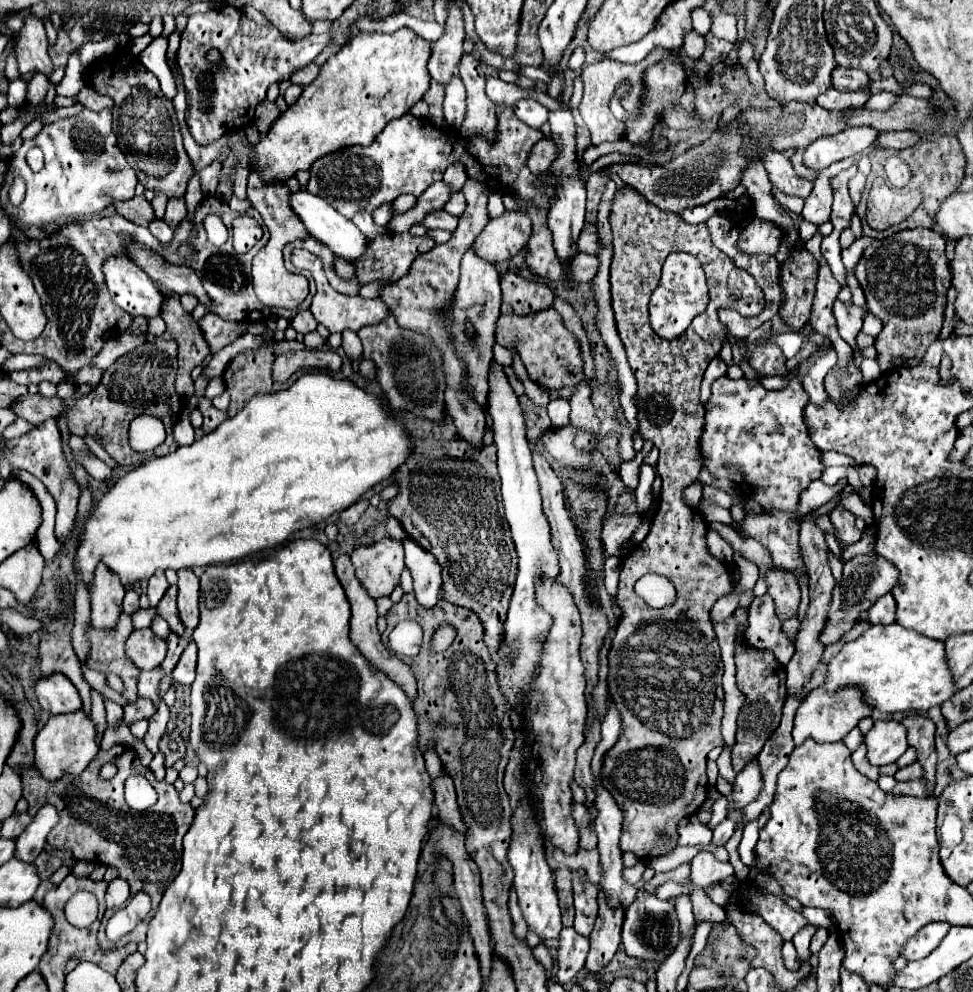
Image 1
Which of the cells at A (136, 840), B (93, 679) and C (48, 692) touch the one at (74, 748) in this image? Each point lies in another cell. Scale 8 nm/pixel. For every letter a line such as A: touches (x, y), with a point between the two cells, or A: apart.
A: touches (67, 774)
B: apart
C: touches (65, 713)

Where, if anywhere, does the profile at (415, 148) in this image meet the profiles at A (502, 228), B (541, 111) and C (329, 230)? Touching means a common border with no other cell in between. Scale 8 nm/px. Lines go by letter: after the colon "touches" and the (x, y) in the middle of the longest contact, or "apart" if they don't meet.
A: touches (530, 224)
B: touches (524, 121)
C: touches (329, 203)

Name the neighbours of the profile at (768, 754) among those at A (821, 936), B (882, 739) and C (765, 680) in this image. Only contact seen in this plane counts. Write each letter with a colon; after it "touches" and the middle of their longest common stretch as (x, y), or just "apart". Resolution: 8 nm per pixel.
A: apart
B: apart
C: touches (775, 728)

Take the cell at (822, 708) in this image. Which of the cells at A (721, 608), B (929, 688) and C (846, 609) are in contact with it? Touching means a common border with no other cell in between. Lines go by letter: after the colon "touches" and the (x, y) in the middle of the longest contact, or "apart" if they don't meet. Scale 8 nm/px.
A: apart
B: touches (850, 687)
C: apart

